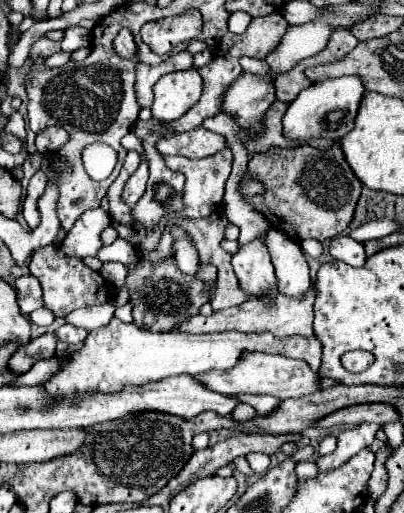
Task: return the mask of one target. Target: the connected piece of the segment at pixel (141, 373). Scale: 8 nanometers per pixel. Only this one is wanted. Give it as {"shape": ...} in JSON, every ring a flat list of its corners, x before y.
{"shape":[[113,316,105,328,95,328,85,338,85,346,69,360,69,368,59,372,49,384,43,384,51,396,75,396,77,392,115,392,125,384,147,384,167,376,197,374,217,368,231,368,241,358,241,350,273,352,283,356,297,356,305,360,313,372,321,366,321,342,311,336,309,340,273,340,267,332,263,336,245,336,239,332,205,334,147,334,135,324,125,324]]}

